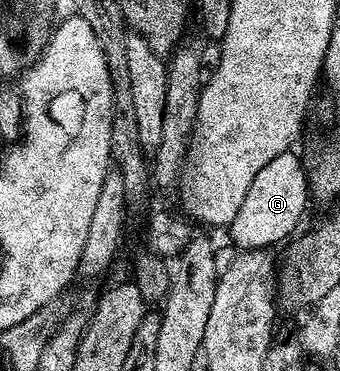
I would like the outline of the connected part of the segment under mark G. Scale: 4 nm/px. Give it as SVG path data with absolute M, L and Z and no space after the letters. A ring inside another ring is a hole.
M293 151L276 156L254 178L242 206L228 227L229 241L240 250L267 249L290 235L310 200L307 169Z

